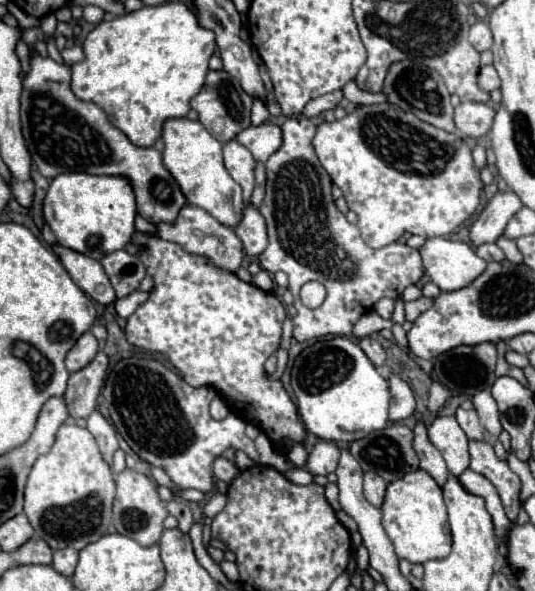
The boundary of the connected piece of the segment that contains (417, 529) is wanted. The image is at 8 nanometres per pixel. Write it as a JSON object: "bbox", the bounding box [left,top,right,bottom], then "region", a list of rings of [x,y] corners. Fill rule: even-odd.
{"bbox":[381,469,451,563],"region":[[[419,469],[389,483],[381,509],[383,529],[393,541],[399,559],[407,559],[409,563],[425,563],[431,559],[443,559],[451,553],[451,529],[447,521],[443,491],[429,473]]]}

